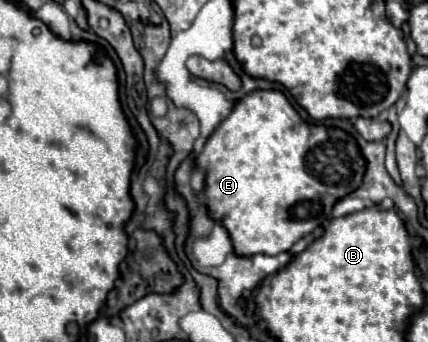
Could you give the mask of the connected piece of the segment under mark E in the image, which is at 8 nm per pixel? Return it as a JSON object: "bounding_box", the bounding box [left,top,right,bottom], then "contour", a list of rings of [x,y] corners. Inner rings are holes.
{"bounding_box":[195,91,365,257],"contour":[[[253,91],[239,99],[229,117],[211,133],[195,159],[195,167],[205,171],[209,217],[227,229],[235,255],[251,257],[257,253],[277,255],[289,251],[295,241],[309,235],[321,219],[329,215],[337,199],[361,185],[365,159],[351,135],[339,129],[305,123],[281,91]]]}

